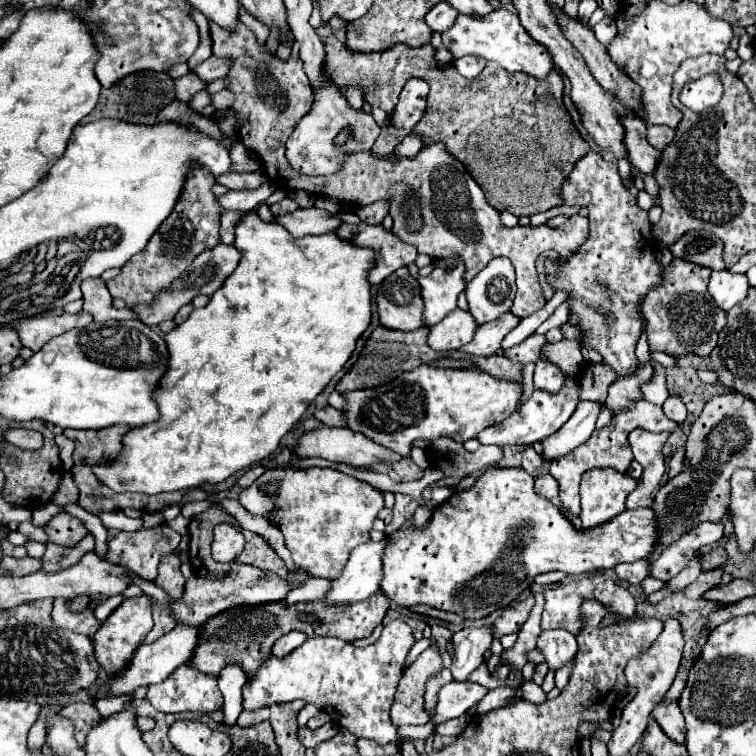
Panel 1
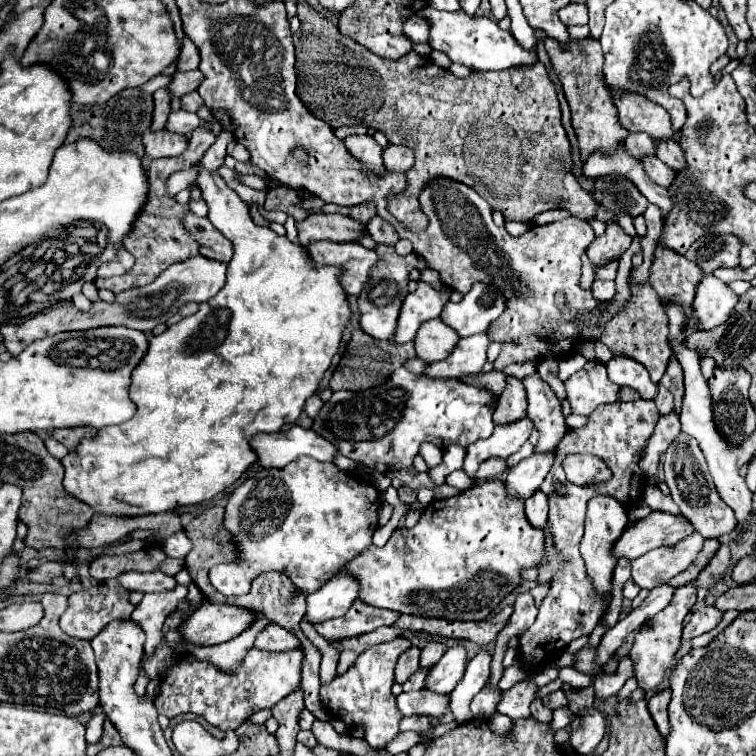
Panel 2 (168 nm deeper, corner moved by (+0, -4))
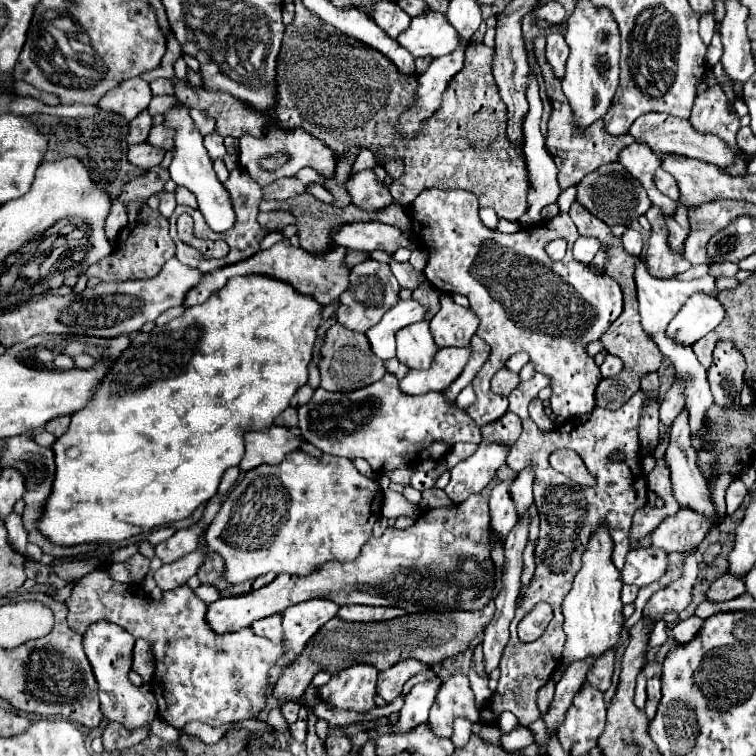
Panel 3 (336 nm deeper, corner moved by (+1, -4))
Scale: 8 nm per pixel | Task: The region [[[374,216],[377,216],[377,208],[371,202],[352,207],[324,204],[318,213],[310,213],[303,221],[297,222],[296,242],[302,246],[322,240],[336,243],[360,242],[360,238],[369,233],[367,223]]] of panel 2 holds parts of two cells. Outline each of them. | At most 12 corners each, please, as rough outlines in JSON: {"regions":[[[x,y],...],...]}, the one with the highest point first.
{"regions":[[[374,203],[346,207],[324,204],[322,214],[343,214],[360,223],[377,216]],[[310,213],[296,242],[360,242],[367,224],[343,214]]]}

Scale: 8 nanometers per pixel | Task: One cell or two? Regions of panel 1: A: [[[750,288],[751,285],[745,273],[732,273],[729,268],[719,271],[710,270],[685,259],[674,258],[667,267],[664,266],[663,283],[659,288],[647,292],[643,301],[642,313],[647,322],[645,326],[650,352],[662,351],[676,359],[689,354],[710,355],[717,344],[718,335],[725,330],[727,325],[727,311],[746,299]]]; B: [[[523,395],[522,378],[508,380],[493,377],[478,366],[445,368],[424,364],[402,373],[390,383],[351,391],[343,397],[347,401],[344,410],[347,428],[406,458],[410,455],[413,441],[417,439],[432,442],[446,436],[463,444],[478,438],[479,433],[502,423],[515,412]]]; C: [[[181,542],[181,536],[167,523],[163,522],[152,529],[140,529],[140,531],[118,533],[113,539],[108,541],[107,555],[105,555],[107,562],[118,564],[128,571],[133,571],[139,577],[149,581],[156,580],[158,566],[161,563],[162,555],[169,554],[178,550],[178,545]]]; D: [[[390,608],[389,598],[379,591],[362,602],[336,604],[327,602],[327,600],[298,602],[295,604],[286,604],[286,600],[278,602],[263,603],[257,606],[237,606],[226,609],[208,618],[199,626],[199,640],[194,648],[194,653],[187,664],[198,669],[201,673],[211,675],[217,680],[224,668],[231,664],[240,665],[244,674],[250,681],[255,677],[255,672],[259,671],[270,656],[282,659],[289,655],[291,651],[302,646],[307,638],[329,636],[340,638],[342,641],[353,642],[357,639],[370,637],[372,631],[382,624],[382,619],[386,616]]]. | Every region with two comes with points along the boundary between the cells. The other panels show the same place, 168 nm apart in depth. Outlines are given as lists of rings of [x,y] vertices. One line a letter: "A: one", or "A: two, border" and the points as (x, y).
A: two, border (712, 270), (707, 283), (707, 292), (714, 302), (726, 312)
B: one
C: one
D: two, border (307, 637), (300, 630), (287, 632), (271, 647), (272, 655)

